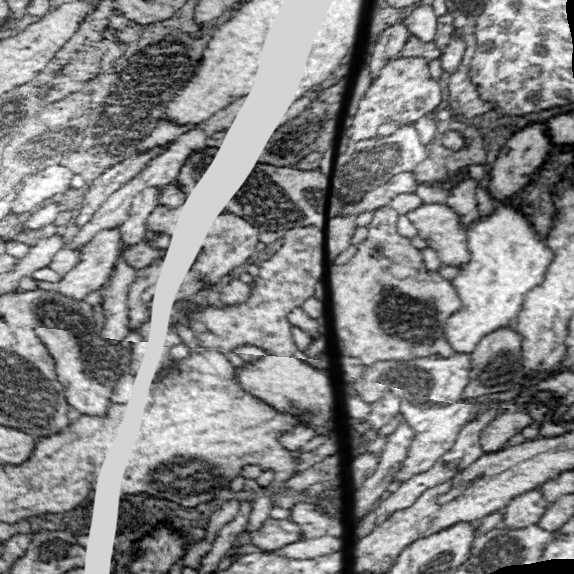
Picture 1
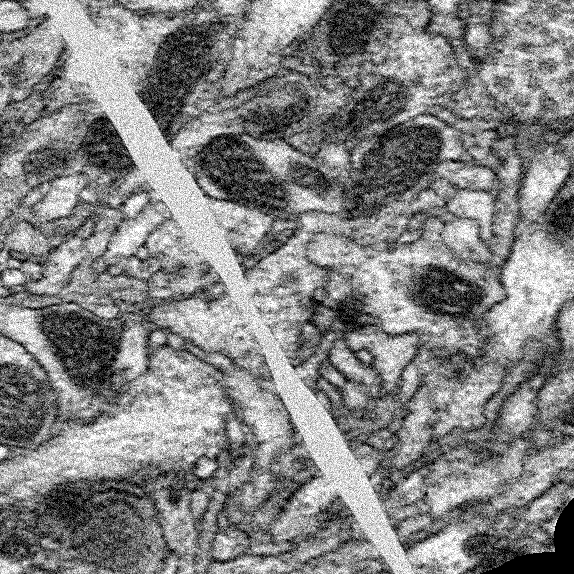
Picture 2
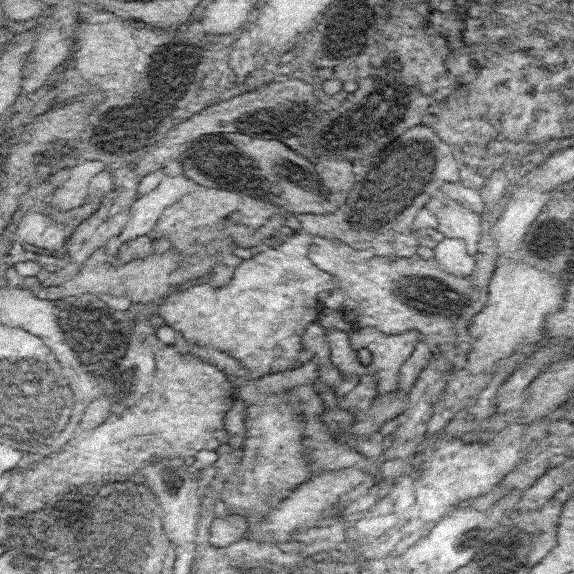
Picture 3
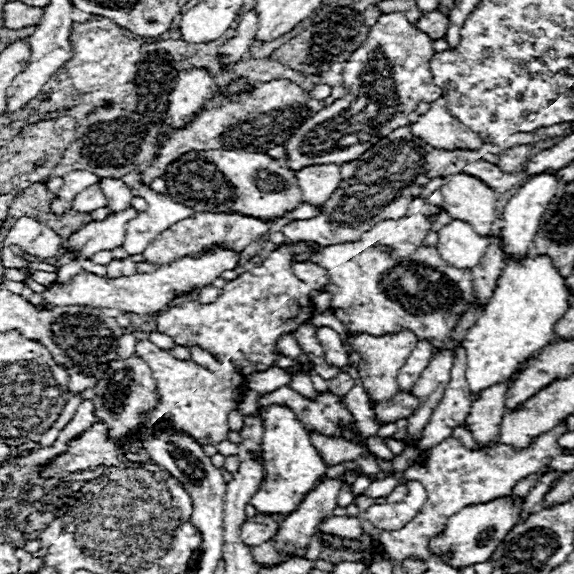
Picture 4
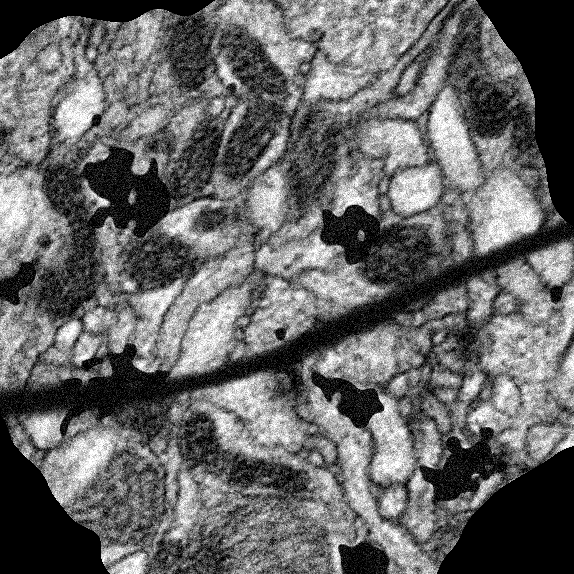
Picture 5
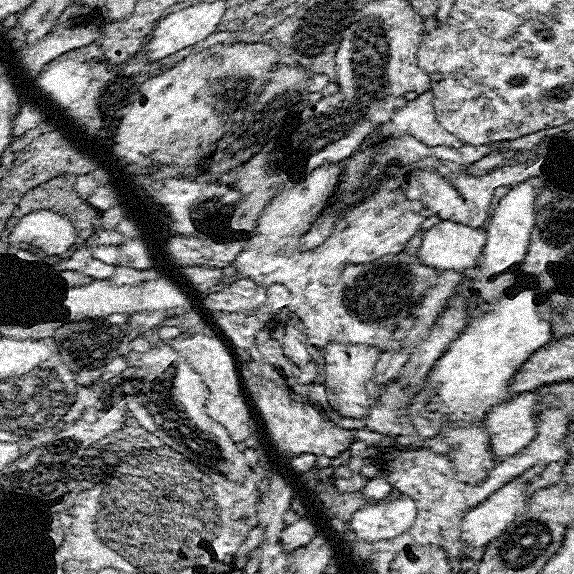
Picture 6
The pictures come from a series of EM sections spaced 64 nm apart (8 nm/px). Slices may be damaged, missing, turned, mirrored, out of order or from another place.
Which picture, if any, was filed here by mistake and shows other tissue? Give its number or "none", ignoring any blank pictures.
none

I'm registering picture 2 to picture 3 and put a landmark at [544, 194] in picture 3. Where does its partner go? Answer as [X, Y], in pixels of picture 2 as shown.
[563, 170]

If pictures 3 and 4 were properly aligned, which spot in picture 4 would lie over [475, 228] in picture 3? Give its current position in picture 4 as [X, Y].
[488, 207]

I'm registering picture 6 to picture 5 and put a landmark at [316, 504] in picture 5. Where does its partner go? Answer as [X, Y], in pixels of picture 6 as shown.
[226, 495]

